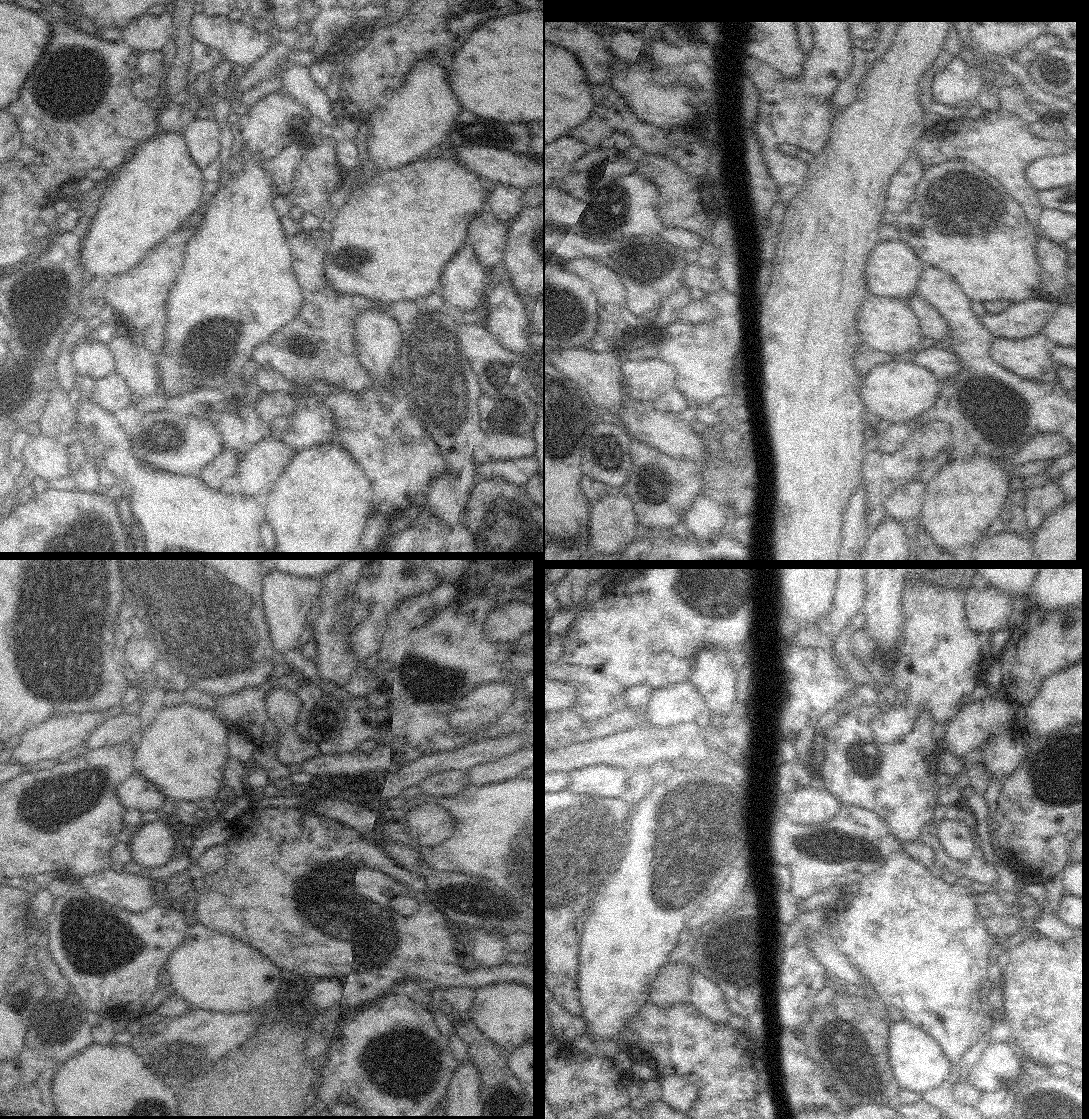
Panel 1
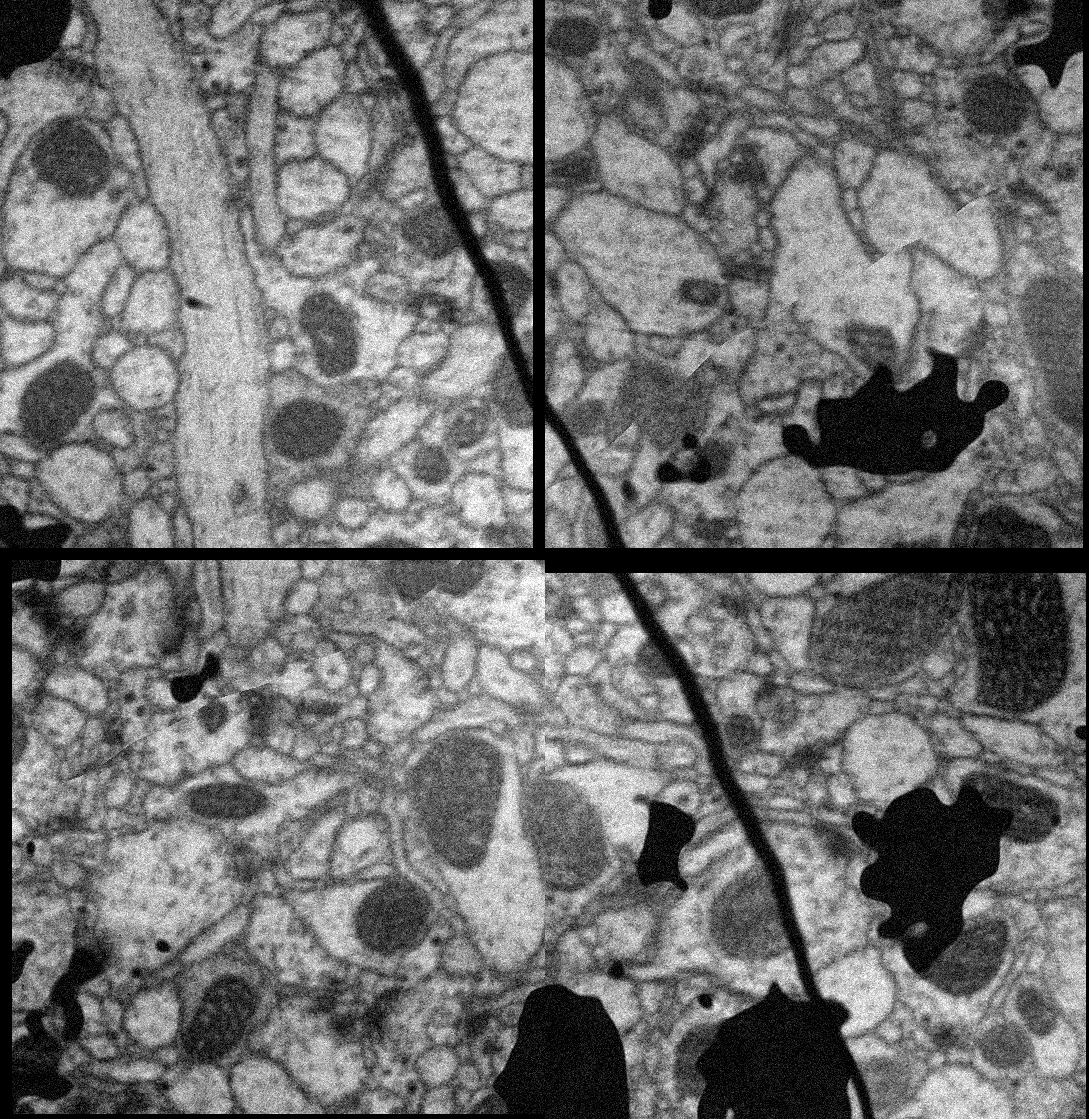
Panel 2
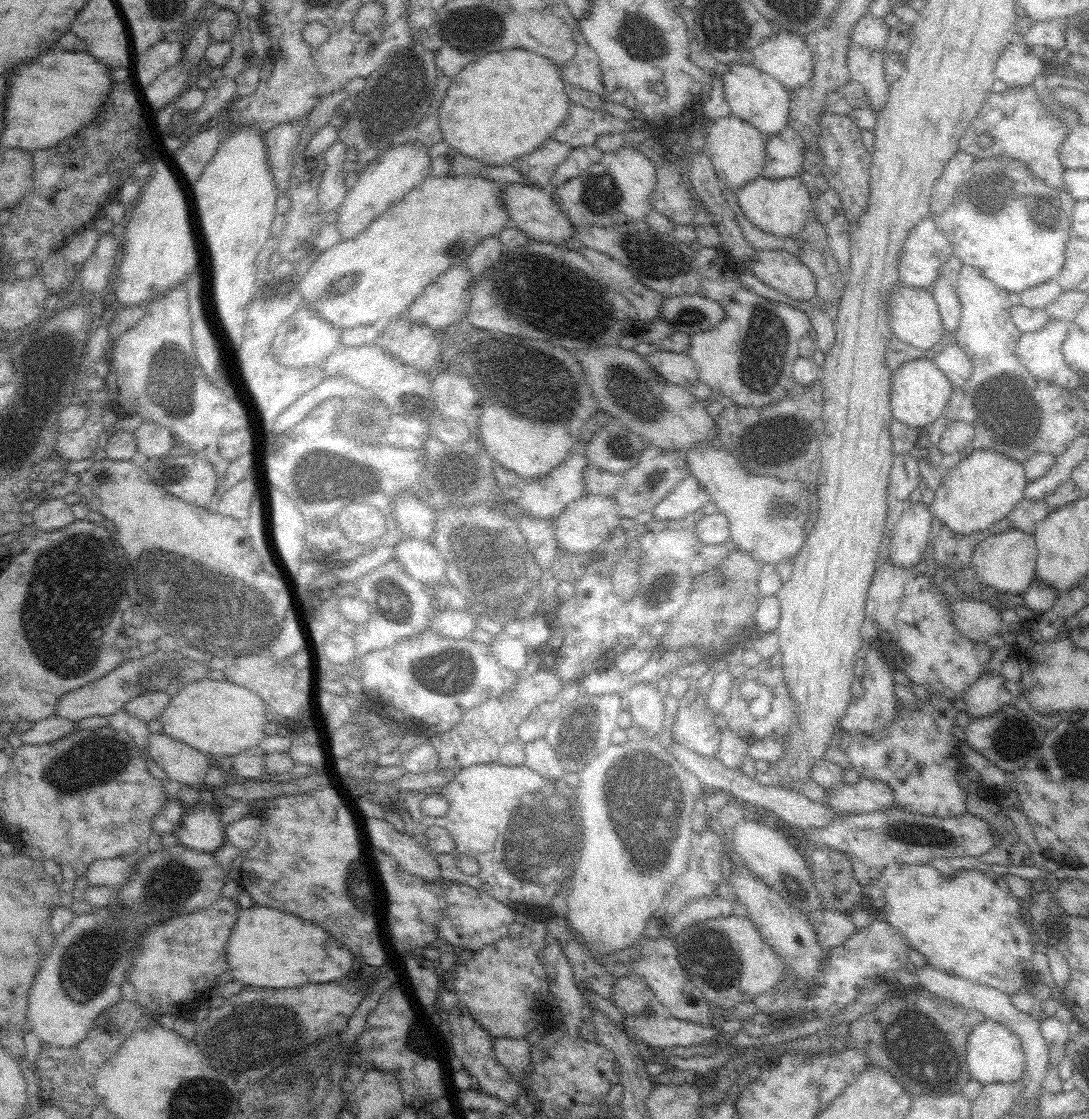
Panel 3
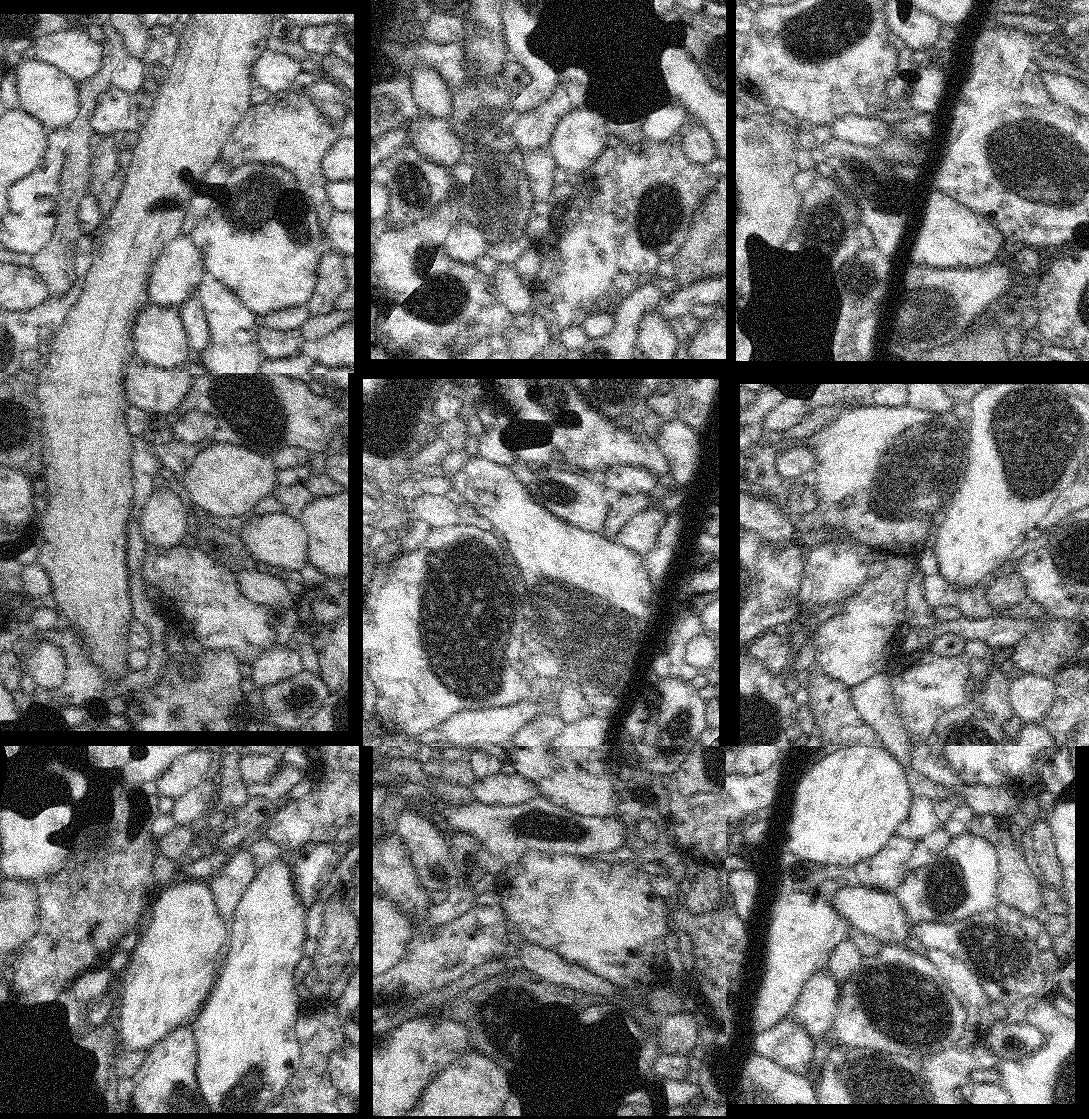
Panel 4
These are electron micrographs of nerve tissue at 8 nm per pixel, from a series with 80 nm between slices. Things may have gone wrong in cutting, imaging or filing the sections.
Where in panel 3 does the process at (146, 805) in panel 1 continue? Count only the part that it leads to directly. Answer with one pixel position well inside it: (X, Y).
(185, 766)

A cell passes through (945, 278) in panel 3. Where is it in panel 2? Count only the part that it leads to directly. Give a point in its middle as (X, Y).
(113, 301)

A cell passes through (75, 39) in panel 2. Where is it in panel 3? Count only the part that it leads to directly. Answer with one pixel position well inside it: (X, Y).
(1017, 66)

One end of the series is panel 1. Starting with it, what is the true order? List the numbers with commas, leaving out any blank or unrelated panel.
1, 2, 4, 3

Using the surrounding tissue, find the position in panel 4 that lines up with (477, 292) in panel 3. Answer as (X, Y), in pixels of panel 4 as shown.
(843, 1008)

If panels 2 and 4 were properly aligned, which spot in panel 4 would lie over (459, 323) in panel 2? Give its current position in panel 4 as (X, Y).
(967, 1046)

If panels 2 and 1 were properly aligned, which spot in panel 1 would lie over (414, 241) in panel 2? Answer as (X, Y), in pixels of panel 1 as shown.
(669, 275)

